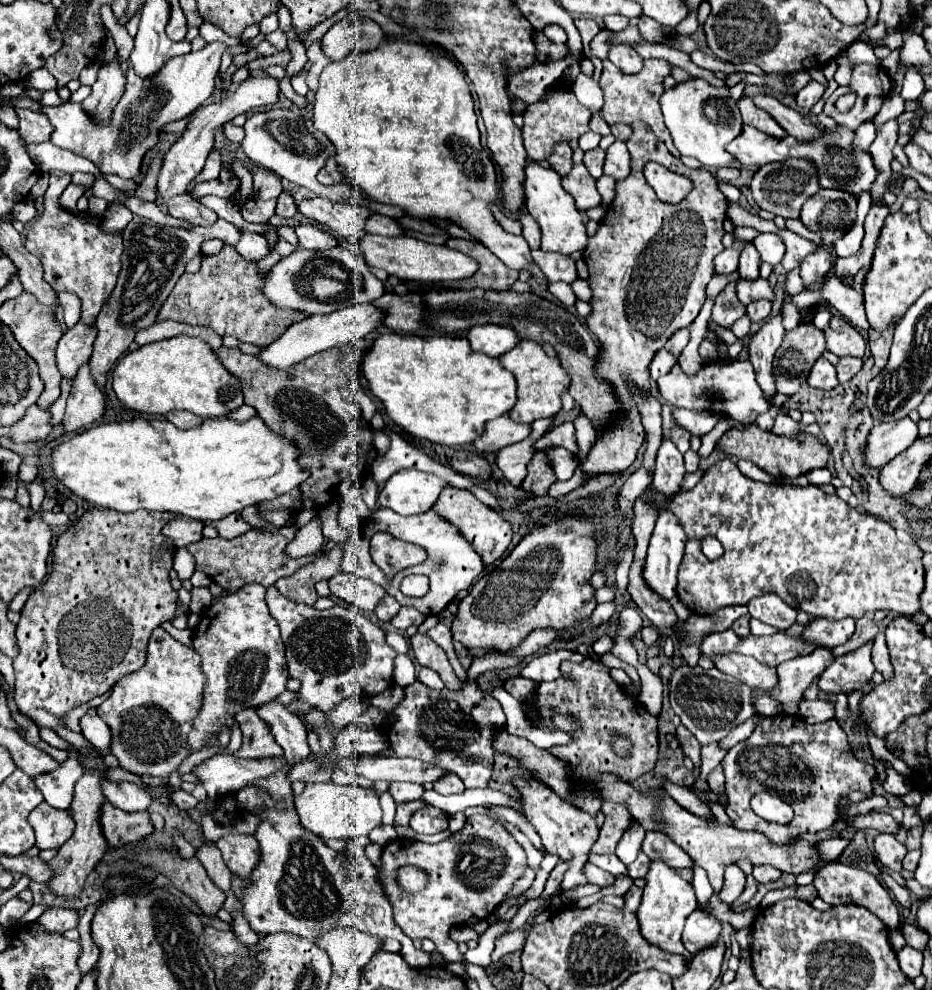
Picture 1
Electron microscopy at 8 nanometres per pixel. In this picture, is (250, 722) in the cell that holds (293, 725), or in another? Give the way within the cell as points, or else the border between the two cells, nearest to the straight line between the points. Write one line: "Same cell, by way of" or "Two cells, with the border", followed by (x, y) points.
Two cells, with the border (256, 710), (256, 713), (268, 723), (273, 736), (276, 738), (276, 743), (282, 747), (282, 759)

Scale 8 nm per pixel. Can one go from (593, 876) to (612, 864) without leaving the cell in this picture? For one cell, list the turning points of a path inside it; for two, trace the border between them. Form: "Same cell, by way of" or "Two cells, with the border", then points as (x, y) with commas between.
Two cells, with the border (589, 862), (597, 865), (600, 869), (604, 869), (604, 871), (608, 871), (608, 873), (617, 878)

